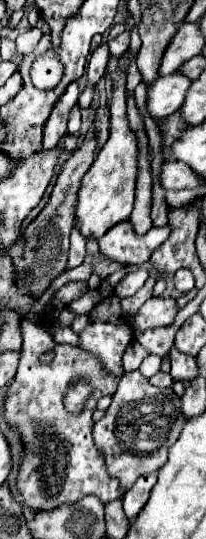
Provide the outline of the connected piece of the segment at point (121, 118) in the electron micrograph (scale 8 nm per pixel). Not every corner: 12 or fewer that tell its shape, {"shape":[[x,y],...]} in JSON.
{"shape":[[109,56],[111,134],[81,180],[75,226],[99,240],[135,202],[137,136]]}

